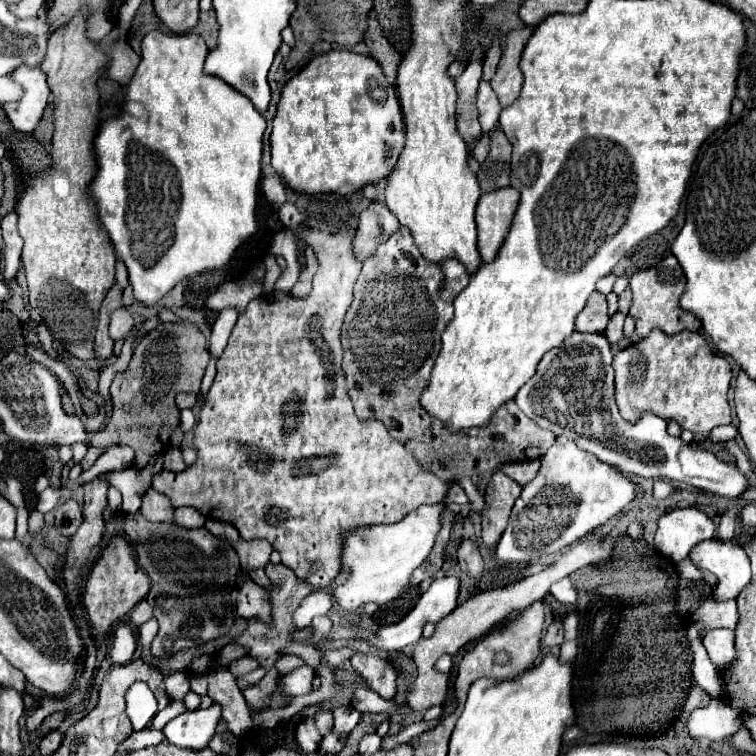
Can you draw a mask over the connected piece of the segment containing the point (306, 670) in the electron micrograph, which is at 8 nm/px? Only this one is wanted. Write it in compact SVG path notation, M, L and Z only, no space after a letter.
M300 666L284 676L282 690L290 696L308 694L312 690L312 678L314 678L314 670L310 666Z

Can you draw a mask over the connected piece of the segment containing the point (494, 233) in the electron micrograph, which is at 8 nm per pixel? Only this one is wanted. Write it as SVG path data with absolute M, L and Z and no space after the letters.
M512 186L486 192L480 196L480 202L476 206L476 226L478 226L478 252L482 256L482 262L494 260L510 228L518 200L520 194Z

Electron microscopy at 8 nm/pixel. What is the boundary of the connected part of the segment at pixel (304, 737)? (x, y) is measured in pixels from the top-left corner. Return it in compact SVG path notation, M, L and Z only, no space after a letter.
M308 718L308 720L302 720L300 726L298 726L298 732L296 732L296 740L300 744L300 748L310 754L310 752L316 752L318 750L318 744L322 740L322 736L318 734L314 722Z

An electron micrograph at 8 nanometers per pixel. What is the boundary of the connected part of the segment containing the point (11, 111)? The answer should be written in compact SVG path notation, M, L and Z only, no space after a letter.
M20 66L14 70L12 80L18 82L24 88L24 94L18 102L8 102L2 104L2 110L6 112L8 120L12 126L20 132L34 132L38 126L42 112L48 104L50 88L46 84L46 74L40 68L30 68L30 66Z

